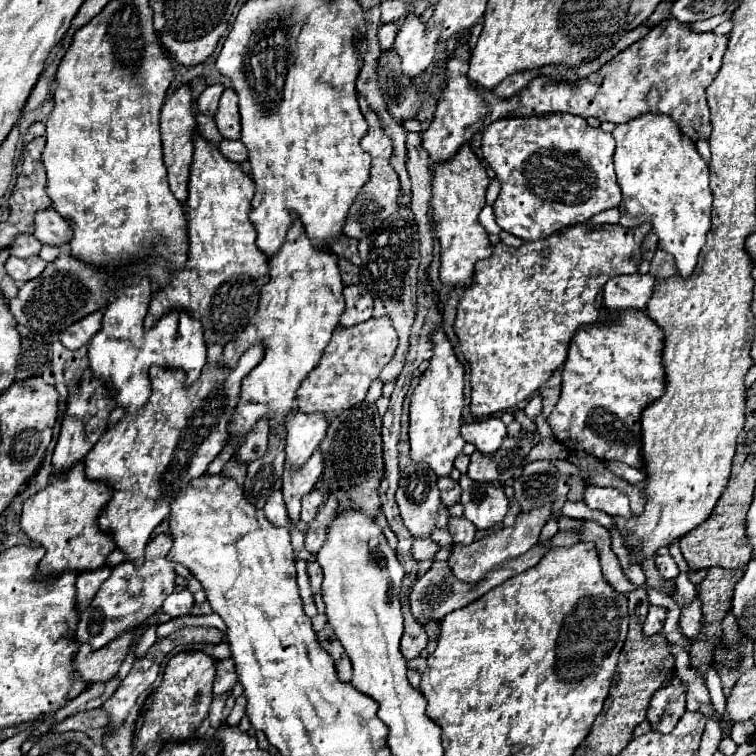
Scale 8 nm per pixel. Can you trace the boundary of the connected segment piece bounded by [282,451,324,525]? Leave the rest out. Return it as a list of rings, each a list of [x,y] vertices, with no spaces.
[[[314,451],[314,457],[310,457],[310,461],[306,461],[306,465],[298,469],[298,473],[284,473],[282,493],[292,525],[300,521],[300,499],[316,485],[318,477],[322,475],[322,465],[324,465],[322,453]]]

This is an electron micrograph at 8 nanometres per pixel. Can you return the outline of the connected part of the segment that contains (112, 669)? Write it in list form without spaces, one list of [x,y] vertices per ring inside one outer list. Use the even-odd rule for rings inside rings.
[[[130,629],[130,633],[126,633],[126,637],[120,637],[118,641],[112,641],[112,645],[106,645],[106,649],[90,649],[90,645],[80,645],[76,657],[74,657],[74,669],[78,669],[80,677],[92,685],[98,681],[108,681],[112,679],[130,645],[134,643],[134,629]]]

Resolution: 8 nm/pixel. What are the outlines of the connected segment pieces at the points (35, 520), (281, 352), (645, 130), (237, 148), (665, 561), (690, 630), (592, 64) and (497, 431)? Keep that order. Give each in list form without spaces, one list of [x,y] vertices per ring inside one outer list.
[[[80,461],[70,469],[70,473],[66,473],[66,477],[50,477],[50,483],[42,491],[24,501],[20,527],[32,541],[46,547],[38,573],[44,581],[50,581],[62,569],[98,569],[116,549],[114,541],[94,525],[94,521],[98,521],[98,509],[110,501],[110,485],[86,481],[86,473],[82,473],[82,469],[84,463]]]
[[[294,217],[284,245],[270,257],[270,281],[262,287],[256,315],[244,335],[226,345],[222,355],[224,363],[232,367],[232,363],[236,363],[236,359],[250,345],[262,343],[266,347],[262,363],[242,381],[240,403],[230,423],[230,439],[240,435],[244,441],[256,421],[264,415],[270,417],[270,431],[286,431],[288,413],[296,409],[296,391],[306,375],[318,365],[322,351],[344,311],[342,289],[344,285],[338,271],[338,255],[330,249],[318,249],[306,237],[302,221]]]
[[[662,113],[640,115],[638,119],[616,125],[612,135],[616,139],[614,169],[618,175],[618,183],[622,187],[622,205],[620,205],[622,217],[619,224],[633,228],[644,221],[652,223],[654,233],[660,237],[658,247],[674,255],[680,275],[692,275],[698,253],[706,245],[706,233],[710,231],[710,213],[712,213],[710,165],[698,153],[696,143],[680,131],[680,125]]]
[[[224,139],[224,141],[220,141],[220,151],[228,151],[228,157],[232,159],[232,161],[236,161],[236,163],[242,163],[242,161],[246,161],[248,157],[246,157],[246,147],[240,143],[240,141],[228,141],[228,139]]]
[[[658,555],[658,557],[656,557],[656,567],[658,567],[660,575],[662,575],[666,581],[674,581],[676,575],[678,575],[678,565],[674,563],[672,555]]]
[[[696,595],[690,603],[686,603],[682,607],[682,613],[680,613],[680,633],[690,641],[694,643],[698,633],[702,633],[702,601],[700,597]]]
[[[600,55],[600,57],[596,57],[596,59],[592,59],[592,61],[584,61],[584,63],[580,63],[580,65],[576,65],[578,67],[578,73],[580,73],[580,77],[588,77],[590,73],[594,73],[594,71],[598,71],[606,61],[608,61],[610,57],[608,55]]]
[[[488,417],[488,419],[478,419],[472,423],[462,423],[460,427],[462,437],[468,443],[474,443],[478,451],[492,455],[498,451],[506,437],[506,425],[502,423],[500,417]]]

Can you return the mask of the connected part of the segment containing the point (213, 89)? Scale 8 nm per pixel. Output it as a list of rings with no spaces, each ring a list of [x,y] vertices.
[[[210,85],[202,91],[200,99],[198,99],[198,109],[204,113],[204,115],[214,115],[216,109],[218,109],[218,101],[220,101],[220,95],[224,91],[224,85]]]

